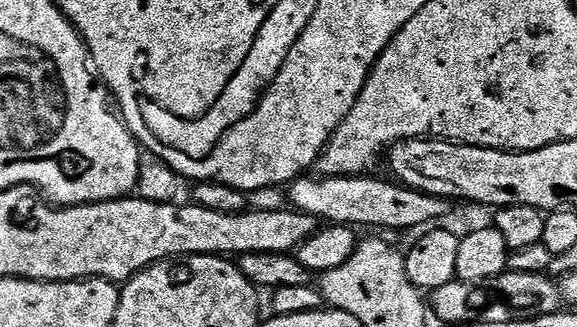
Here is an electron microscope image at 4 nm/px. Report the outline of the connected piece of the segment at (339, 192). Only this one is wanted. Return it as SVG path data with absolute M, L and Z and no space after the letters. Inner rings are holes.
M301 176L291 183L288 198L293 207L313 219L325 218L325 223L337 226L381 226L384 230L412 230L415 226L431 227L450 211L447 198L435 198L421 190L410 190L395 181L383 182L372 176ZM316 217L316 218L315 218ZM432 222L432 225L430 225Z

